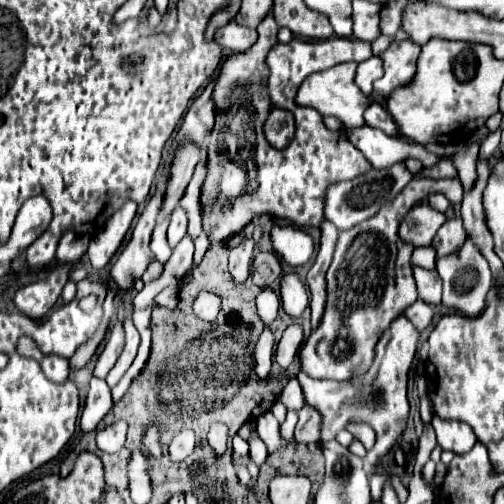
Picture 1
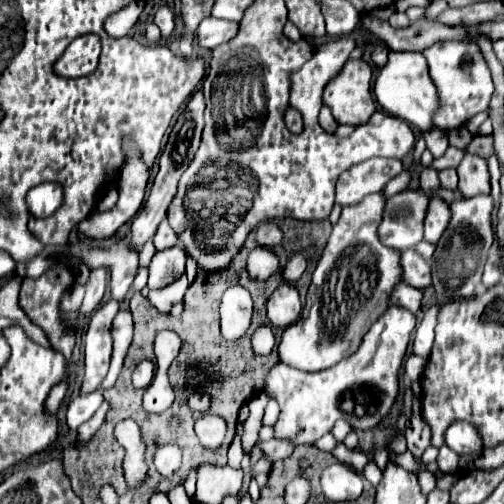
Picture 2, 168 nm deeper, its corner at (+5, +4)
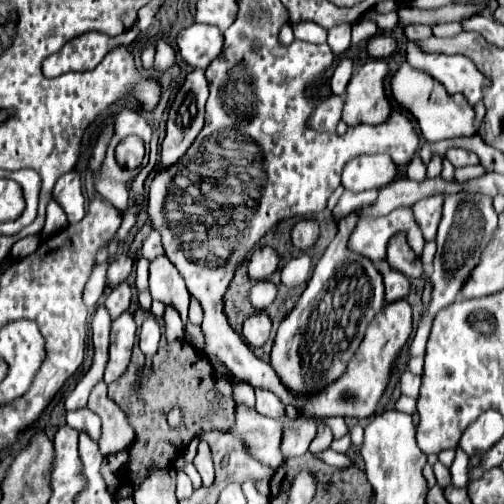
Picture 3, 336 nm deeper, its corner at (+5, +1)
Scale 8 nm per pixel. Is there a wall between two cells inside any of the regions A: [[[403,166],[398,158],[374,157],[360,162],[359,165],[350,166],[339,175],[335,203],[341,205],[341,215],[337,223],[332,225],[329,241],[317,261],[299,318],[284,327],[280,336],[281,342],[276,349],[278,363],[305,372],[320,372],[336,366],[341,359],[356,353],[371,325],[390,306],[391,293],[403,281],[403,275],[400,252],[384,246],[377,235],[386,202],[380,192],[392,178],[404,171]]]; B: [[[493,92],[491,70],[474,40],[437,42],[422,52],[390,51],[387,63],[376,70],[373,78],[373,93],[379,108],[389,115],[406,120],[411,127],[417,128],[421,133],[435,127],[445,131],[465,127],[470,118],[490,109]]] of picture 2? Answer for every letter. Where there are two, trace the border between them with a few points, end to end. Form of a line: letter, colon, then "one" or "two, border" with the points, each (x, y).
A: two, border (379, 193), (369, 193), (355, 204), (342, 207)
B: two, border (422, 52), (439, 101), (433, 116), (433, 123), (436, 126)

